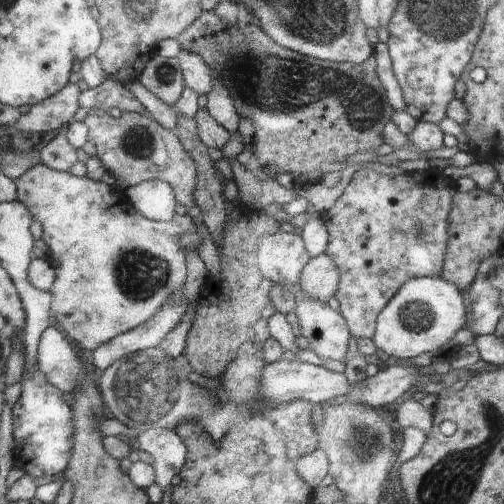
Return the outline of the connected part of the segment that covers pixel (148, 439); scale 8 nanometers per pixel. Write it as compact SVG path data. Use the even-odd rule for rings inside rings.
M157 427L150 430L142 430L137 440L140 448L149 452L154 459L156 483L164 490L172 488L174 485L173 480L183 472L189 458L189 448L180 433L177 430L166 430L165 428Z

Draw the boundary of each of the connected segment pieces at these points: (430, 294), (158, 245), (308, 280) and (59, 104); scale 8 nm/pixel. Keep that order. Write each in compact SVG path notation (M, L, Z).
M437 276L408 280L378 316L375 346L400 360L448 348L448 344L468 328L468 296L464 296L464 289Z
M38 164L31 168L24 176L21 176L17 179L19 186L19 196L18 198L30 208L33 217L41 222L43 226L43 240L49 246L49 260L55 265L56 282L54 288L50 292L54 297L54 302L52 304L52 316L64 326L66 332L70 339L76 342L77 348L85 350L98 350L98 348L103 347L104 344L114 340L117 336L123 335L124 333L130 332L146 324L148 320L152 320L154 316L158 316L166 304L173 303L174 296L182 295L184 296L184 288L187 286L187 280L189 277L188 271L188 251L189 247L185 247L184 243L181 242L181 235L187 233L189 230L195 230L196 220L192 220L192 216L185 214L183 211L179 214L176 214L176 218L172 222L152 220L147 216L144 216L144 213L138 211L133 207L125 196L116 196L116 187L105 185L103 182L94 181L87 176L76 176L70 171L60 171L50 166Z
M322 253L316 258L310 258L310 262L304 267L300 286L306 294L328 304L330 296L338 291L339 278L339 265L333 257Z
M70 83L62 92L31 108L18 120L16 127L24 132L52 132L69 126L81 107L83 91Z

